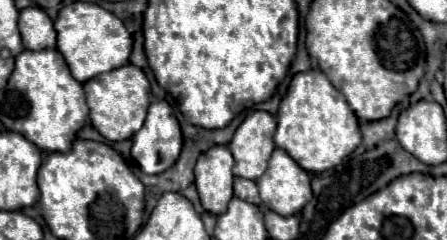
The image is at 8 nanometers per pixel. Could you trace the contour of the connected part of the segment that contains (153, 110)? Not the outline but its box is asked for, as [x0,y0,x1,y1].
[131,100,183,174]

